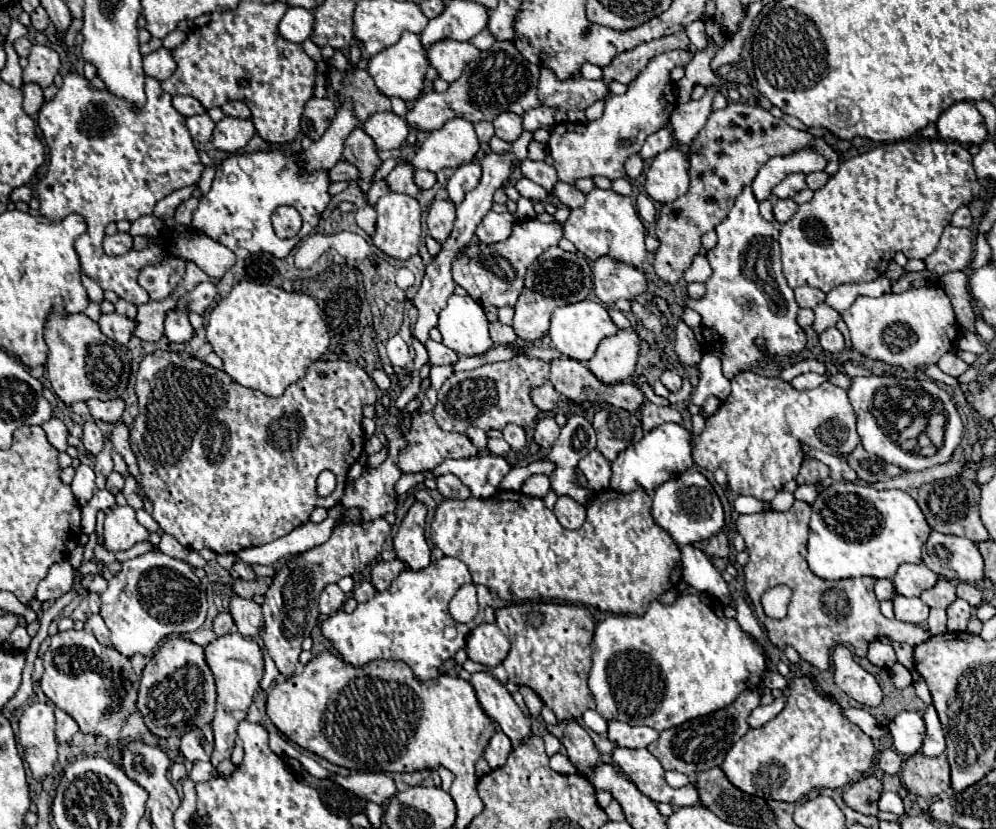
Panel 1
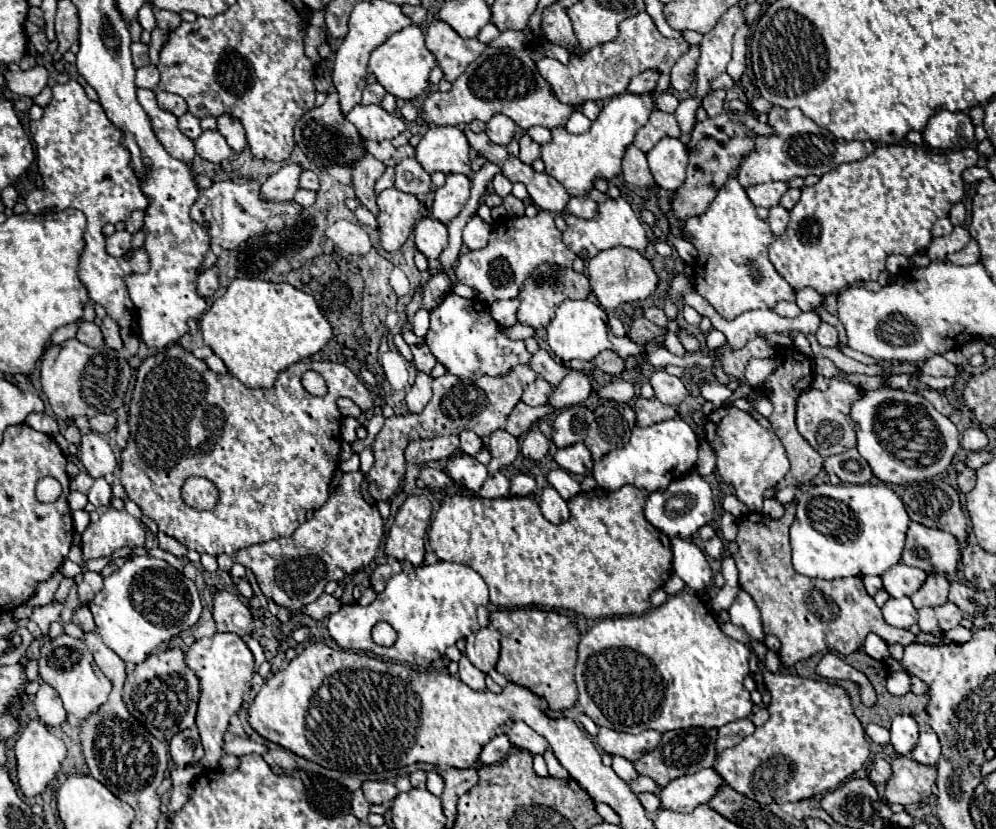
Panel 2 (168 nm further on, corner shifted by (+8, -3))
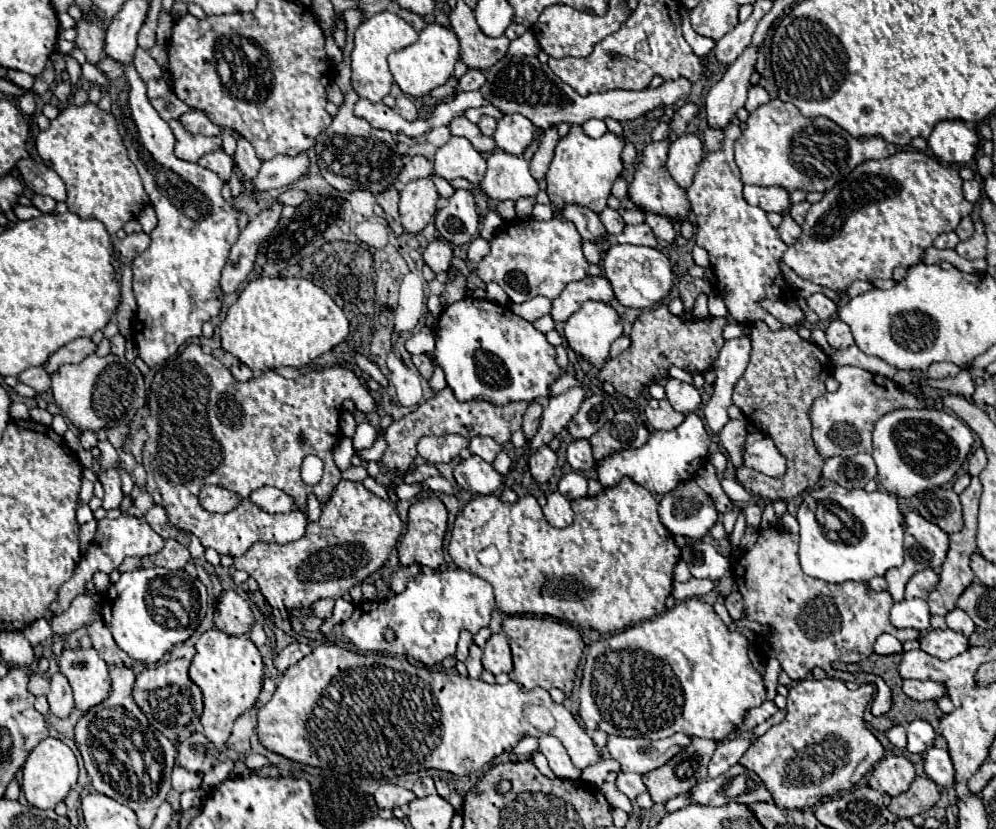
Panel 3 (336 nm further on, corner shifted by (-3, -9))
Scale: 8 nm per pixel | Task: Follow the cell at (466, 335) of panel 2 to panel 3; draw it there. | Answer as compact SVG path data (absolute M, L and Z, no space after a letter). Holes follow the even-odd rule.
M467 296L447 306L435 324L435 344L435 358L445 372L447 386L451 386L459 400L487 400L495 404L513 400L531 402L535 398L545 398L551 382L561 374L559 366L555 366L555 348L545 340L545 336L537 332L533 324L513 314L511 308L493 304L489 300Z

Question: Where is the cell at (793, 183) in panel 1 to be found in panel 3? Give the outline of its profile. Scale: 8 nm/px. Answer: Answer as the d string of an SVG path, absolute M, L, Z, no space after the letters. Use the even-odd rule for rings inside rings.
M745 186L743 196L749 204L763 208L765 212L785 212L789 204L789 192L783 188L765 188L765 186Z

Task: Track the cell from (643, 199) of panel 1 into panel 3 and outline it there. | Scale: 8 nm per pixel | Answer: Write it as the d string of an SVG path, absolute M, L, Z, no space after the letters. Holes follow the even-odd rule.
M647 212L647 224L651 226L651 230L655 232L657 238L661 240L667 240L667 242L673 242L675 240L675 228L673 228L673 222L665 216L659 216L659 214L653 214L653 212Z

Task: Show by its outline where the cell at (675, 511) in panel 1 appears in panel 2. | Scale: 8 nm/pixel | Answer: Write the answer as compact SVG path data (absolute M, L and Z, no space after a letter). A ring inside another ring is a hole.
M692 470L690 474L686 474L678 480L672 480L672 484L666 490L652 492L646 500L644 514L646 514L646 520L652 526L656 526L658 530L662 530L666 536L670 536L670 538L676 538L676 536L678 538L690 538L704 524L708 524L712 520L712 514L714 514L712 490L700 478L700 474L696 470Z

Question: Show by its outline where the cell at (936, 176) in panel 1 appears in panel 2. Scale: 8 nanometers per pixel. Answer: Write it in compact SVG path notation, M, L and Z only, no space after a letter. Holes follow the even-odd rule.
M890 144L878 146L870 156L862 160L840 164L832 168L832 172L826 172L814 186L802 188L802 198L790 210L786 232L778 236L768 248L770 262L794 290L810 286L822 296L840 292L864 280L876 280L884 270L884 262L890 254L914 256L930 244L932 224L938 218L948 216L950 208L962 200L962 172L970 166L976 166L976 162L978 152L972 148L952 150L946 154L924 146Z

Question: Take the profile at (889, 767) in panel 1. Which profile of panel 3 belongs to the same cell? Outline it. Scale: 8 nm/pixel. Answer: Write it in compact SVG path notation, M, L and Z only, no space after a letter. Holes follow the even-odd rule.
M887 756L873 770L869 786L889 796L899 796L909 788L913 778L915 778L915 768L907 758Z

